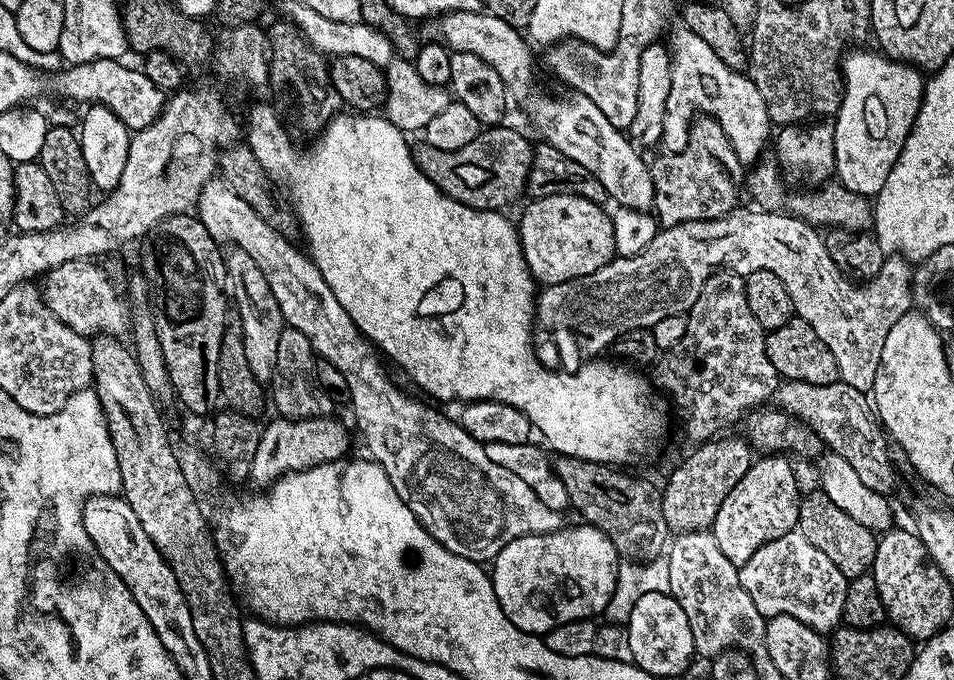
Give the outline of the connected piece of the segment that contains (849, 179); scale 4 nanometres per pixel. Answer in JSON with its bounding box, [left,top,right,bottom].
[834,51,926,198]

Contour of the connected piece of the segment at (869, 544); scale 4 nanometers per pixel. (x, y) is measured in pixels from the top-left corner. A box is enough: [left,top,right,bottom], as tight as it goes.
[798,490,877,577]

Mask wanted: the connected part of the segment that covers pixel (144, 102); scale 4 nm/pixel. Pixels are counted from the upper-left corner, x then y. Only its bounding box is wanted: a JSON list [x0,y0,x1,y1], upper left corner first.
[52,60,166,133]

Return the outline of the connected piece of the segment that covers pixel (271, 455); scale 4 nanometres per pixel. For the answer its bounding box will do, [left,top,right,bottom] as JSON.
[250,415,349,486]

